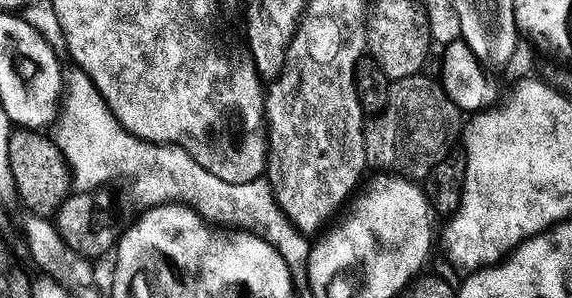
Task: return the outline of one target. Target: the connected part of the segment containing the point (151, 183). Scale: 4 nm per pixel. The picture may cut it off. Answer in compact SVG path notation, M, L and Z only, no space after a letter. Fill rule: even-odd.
M89 85L85 87L83 93L72 97L71 107L66 112L67 121L59 121L59 126L67 129L61 137L61 149L69 155L67 161L78 192L97 193L109 185L125 183L128 193L141 209L169 204L189 206L214 224L263 237L287 264L310 262L310 238L288 222L278 203L276 190L273 191L266 180L237 184L184 148L143 140L120 126L98 89ZM88 129L88 135L84 135Z

